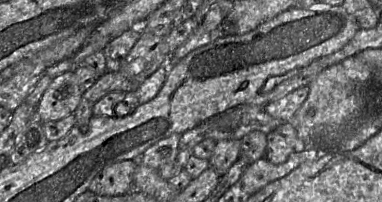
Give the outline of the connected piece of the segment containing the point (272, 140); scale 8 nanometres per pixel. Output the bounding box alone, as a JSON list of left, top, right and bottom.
[264,123,307,165]

